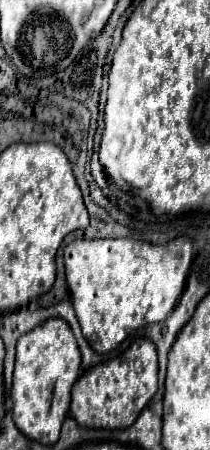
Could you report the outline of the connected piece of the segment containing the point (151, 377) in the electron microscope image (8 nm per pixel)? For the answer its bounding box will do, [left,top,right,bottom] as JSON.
[71,339,157,429]

